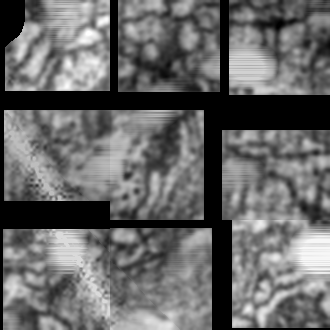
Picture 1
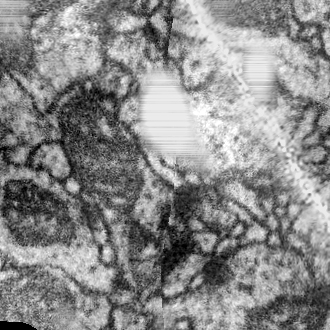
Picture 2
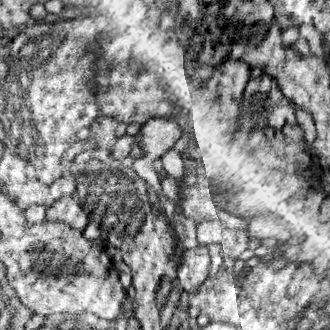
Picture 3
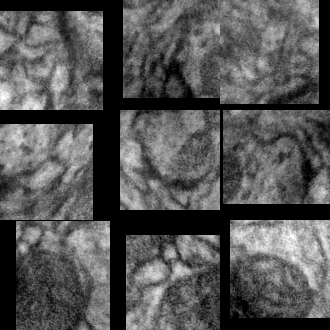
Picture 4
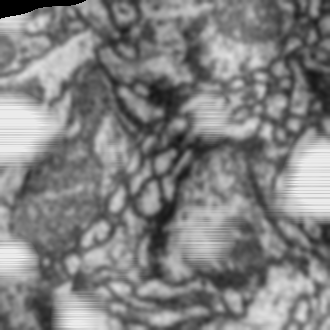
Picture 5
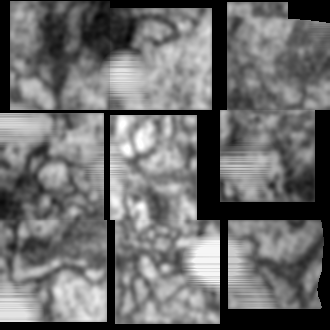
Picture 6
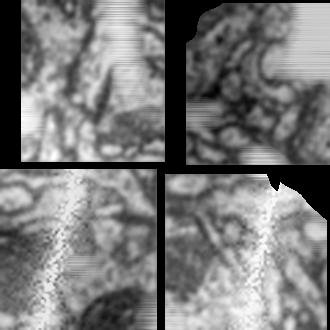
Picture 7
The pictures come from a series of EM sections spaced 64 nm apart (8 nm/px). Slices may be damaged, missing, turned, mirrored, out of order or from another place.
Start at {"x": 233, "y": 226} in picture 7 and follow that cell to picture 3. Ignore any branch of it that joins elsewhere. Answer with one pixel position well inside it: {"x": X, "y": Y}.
{"x": 214, "y": 110}

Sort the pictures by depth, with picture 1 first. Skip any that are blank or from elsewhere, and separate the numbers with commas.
1, 4, 7, 5, 2, 3, 6

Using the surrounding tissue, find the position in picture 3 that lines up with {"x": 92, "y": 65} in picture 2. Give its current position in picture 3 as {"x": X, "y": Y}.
{"x": 80, "y": 114}

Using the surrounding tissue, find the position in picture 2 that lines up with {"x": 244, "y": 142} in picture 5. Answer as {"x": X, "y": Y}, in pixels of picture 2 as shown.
{"x": 265, "y": 167}

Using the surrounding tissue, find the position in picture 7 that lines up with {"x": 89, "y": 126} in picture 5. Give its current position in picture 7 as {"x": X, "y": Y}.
{"x": 150, "y": 118}

